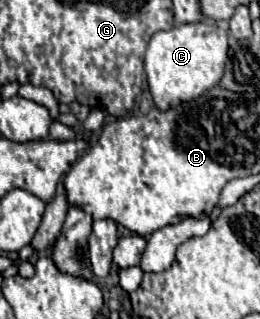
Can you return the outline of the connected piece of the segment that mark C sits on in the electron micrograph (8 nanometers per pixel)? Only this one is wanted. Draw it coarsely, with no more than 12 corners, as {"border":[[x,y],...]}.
{"border":[[208,20],[156,32],[144,58],[168,110],[220,82],[228,32]]}

